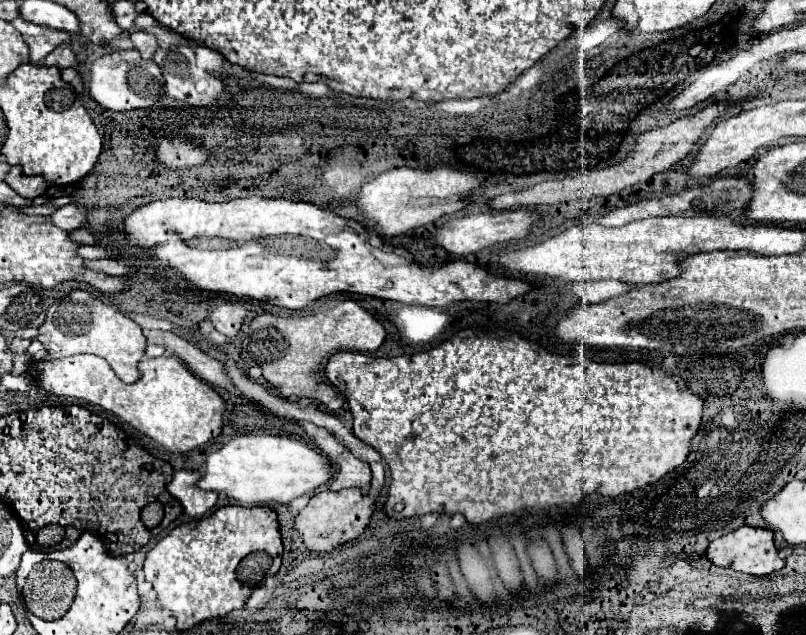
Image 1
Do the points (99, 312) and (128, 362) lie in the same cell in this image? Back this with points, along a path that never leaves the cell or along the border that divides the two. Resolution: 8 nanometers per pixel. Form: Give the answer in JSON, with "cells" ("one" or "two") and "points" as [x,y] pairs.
{"cells":"one","points":[[105,339]]}

